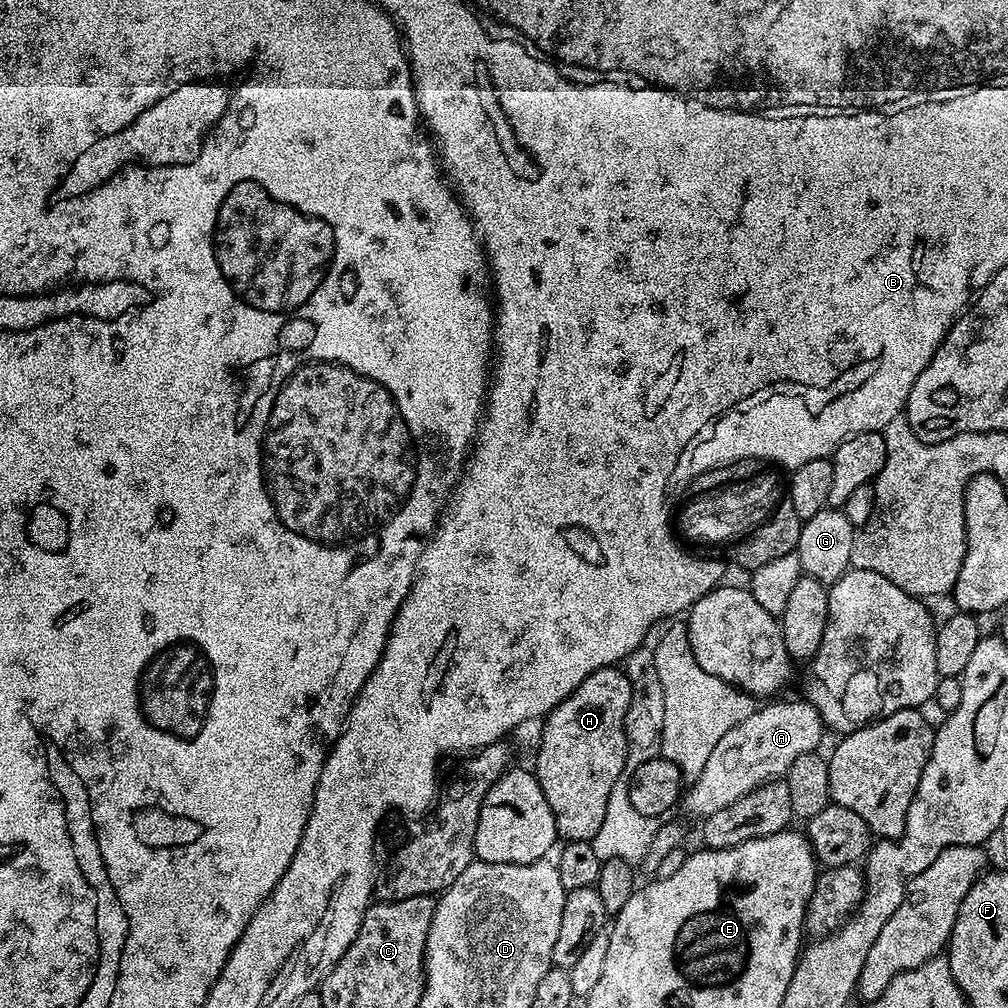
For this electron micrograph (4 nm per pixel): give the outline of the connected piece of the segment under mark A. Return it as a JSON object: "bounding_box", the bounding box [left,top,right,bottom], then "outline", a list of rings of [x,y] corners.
{"bounding_box":[682,698,826,818],"outline":[[[776,698],[765,703],[768,704],[765,708],[757,707],[750,714],[750,718],[745,718],[743,722],[738,722],[738,726],[726,730],[726,735],[718,741],[718,746],[714,746],[710,758],[706,758],[706,766],[702,766],[702,774],[697,780],[691,781],[683,793],[682,809],[684,808],[686,815],[703,818],[710,814],[718,814],[718,810],[726,810],[726,806],[750,794],[750,790],[787,776],[790,766],[794,766],[794,762],[802,758],[802,754],[817,751],[821,747],[820,739],[826,735],[826,729],[824,719],[818,714],[818,710],[804,698],[780,699]]]}

